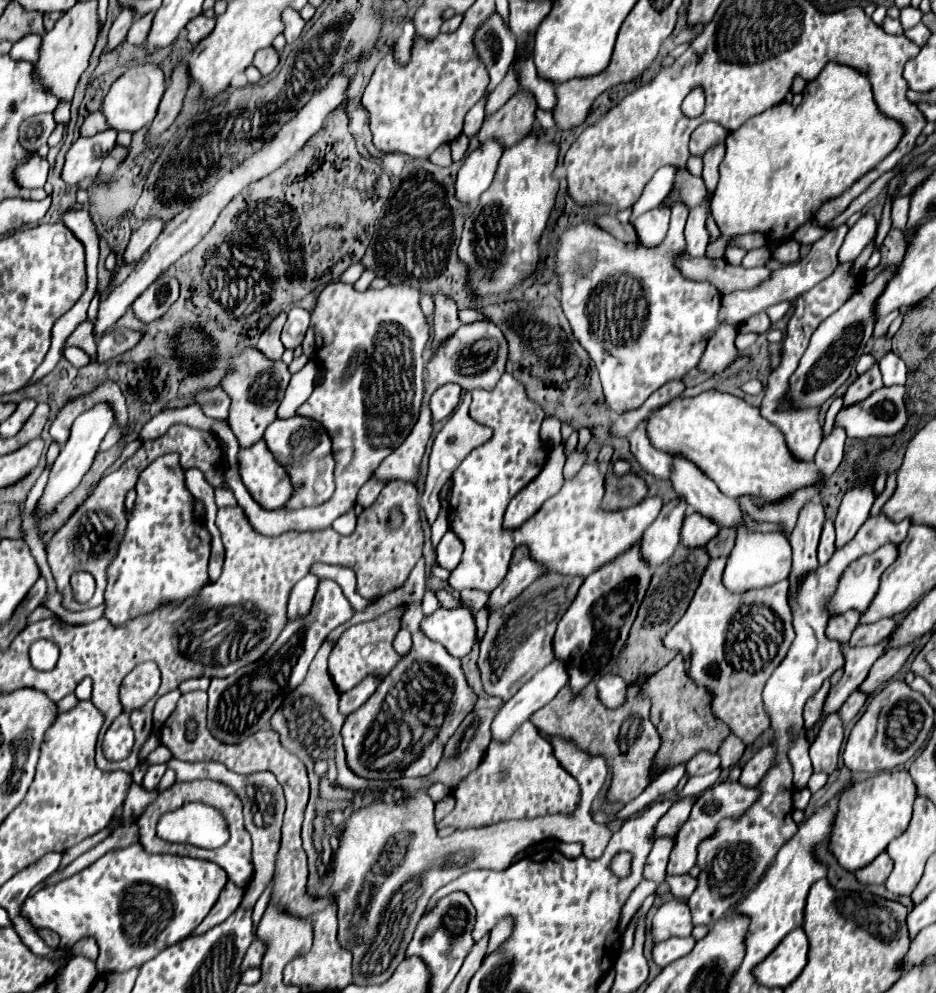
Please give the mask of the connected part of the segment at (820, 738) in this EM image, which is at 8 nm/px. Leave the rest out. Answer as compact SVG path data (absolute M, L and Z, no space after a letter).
M832 713L822 723L818 735L810 745L810 759L816 773L832 773L838 763L840 745L844 739L844 723L838 713Z

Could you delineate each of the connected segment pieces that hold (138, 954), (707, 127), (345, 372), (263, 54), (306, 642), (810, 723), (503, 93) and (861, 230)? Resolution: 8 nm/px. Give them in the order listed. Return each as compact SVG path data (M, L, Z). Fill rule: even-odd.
M136 843L126 849L114 849L84 871L28 897L22 907L22 915L36 927L56 931L60 935L62 949L70 949L82 937L94 937L100 947L96 959L98 973L128 971L156 957L162 949L186 939L214 907L226 881L226 873L216 863L180 855L150 855Z
M702 123L696 127L690 139L690 153L692 155L704 155L712 145L724 143L728 131L724 127L718 127L716 123Z
M328 283L318 303L312 311L310 323L314 323L314 335L318 343L320 363L326 369L326 381L314 389L310 399L300 405L298 413L310 419L320 421L330 437L336 459L336 491L330 501L314 508L276 509L264 511L246 491L238 475L238 441L228 425L228 421L210 419L202 413L198 405L188 405L184 409L162 411L154 419L150 419L138 439L158 439L166 433L166 429L174 423L186 423L196 429L210 431L224 449L224 465L226 465L226 483L232 489L238 505L246 513L252 529L274 537L286 531L307 531L326 529L344 515L344 511L352 509L359 489L372 477L375 469L390 455L412 431L418 413L420 399L424 395L424 347L428 343L428 323L420 309L420 291L404 285L388 285L384 289L368 289L364 293L356 291L346 283ZM382 331L388 339L396 339L390 347L382 347L378 341ZM404 347L404 357L390 357L392 349Z
M274 47L258 51L254 61L252 61L252 65L260 71L262 77L268 77L276 69L276 65L278 65L278 51Z
M322 579L318 583L312 607L306 617L288 621L276 643L256 663L242 667L230 677L216 677L208 687L208 729L222 743L238 743L270 725L270 717L282 705L284 697L302 683L310 661L320 649L326 635L350 619L354 609L344 597L338 583Z
M824 681L820 691L816 695L812 695L812 699L808 699L808 703L804 707L804 727L806 729L812 729L822 719L824 701L826 701L828 691L830 691L830 681Z
M516 53L516 59L512 61L512 67L508 69L508 75L502 79L502 83L488 97L488 101L486 101L486 115L496 113L518 91L518 87L520 87L518 73L516 73L516 61L518 61L518 57L520 57L520 53Z
M862 215L860 221L848 231L840 247L840 263L854 261L862 253L862 249L876 237L876 229L878 229L876 219L872 215Z

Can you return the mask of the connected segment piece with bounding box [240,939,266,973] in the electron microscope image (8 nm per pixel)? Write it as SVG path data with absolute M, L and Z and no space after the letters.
M254 939L252 945L250 945L248 951L246 951L244 963L240 965L240 973L244 973L246 969L252 969L252 967L260 967L262 957L264 957L264 951L266 951L266 943L260 941L260 939Z

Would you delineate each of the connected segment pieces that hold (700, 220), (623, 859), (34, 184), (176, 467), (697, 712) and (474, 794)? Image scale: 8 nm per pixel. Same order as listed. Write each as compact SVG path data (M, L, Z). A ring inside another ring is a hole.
M708 191L706 201L692 207L686 221L686 243L688 243L688 253L692 257L704 257L708 241L710 241L710 235L706 229L706 219L710 213L710 199L712 199L712 193Z
M618 853L612 859L612 871L616 877L626 877L626 873L630 873L632 867L632 855L630 853Z
M37 152L28 155L28 159L14 169L14 179L24 189L43 188L48 177L50 165Z
M164 455L150 463L138 479L136 485L136 505L134 511L128 513L128 531L118 549L116 559L108 567L108 585L104 593L106 611L104 617L114 625L122 625L130 617L138 617L144 613L152 613L164 601L184 601L186 597L198 593L208 583L208 557L210 557L210 535L206 533L202 523L194 521L192 501L194 497L184 485L184 471L178 463L178 455Z
M676 655L664 669L654 673L648 679L648 685L644 687L644 691L652 699L650 719L662 737L662 747L654 759L654 765L658 769L660 767L668 769L678 763L688 763L688 759L692 759L702 749L718 751L722 741L732 733L726 723L722 723L720 719L716 719L712 715L712 711L710 711L712 695L708 695L708 691L704 691L704 687L696 687L696 683L692 683L692 679L688 679L688 675L684 671L682 655Z
M528 721L508 743L490 741L484 759L476 771L470 771L452 791L456 799L454 811L436 823L436 829L446 825L454 825L456 829L466 827L484 827L494 825L506 819L532 819L540 815L554 815L554 813L568 813L576 809L580 799L578 783L556 763L550 743L538 733L538 729ZM508 771L502 779L500 773Z

